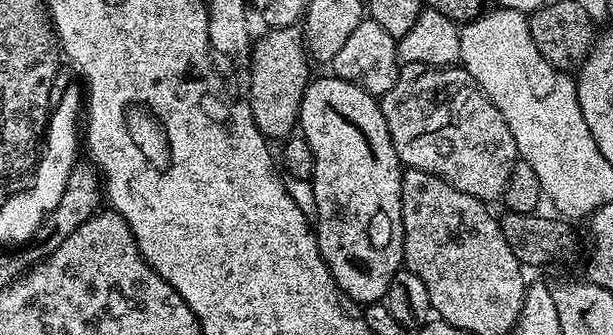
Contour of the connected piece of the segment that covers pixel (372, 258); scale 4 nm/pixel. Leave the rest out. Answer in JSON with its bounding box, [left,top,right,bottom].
[299,78,403,305]

